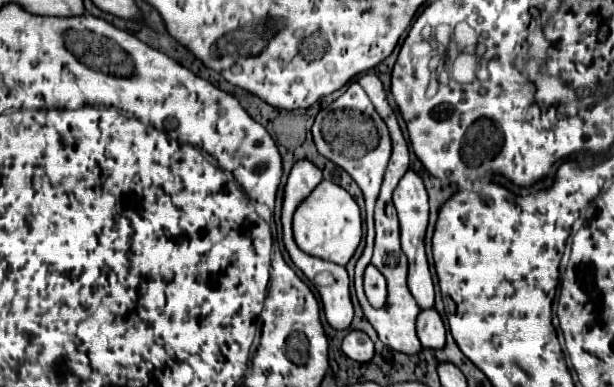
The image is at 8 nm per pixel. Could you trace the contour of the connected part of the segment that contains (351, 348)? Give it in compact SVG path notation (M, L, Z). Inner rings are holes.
M358 330L348 332L348 336L342 340L342 350L348 358L356 362L370 362L370 358L374 356L372 340L364 332L358 332Z

